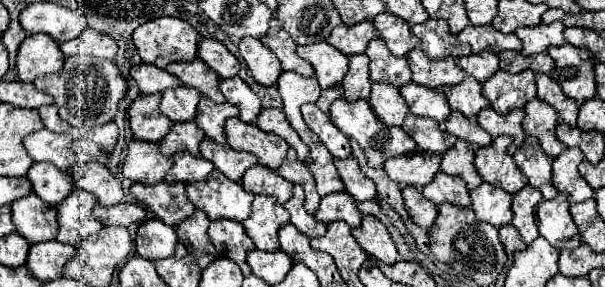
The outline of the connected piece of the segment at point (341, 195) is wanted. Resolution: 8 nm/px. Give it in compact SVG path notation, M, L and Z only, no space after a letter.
M337 192L337 194L329 194L329 196L321 198L315 218L325 224L331 224L335 220L345 220L351 228L357 228L361 224L363 216L357 210L355 200L351 200L351 196L347 196L347 192Z

